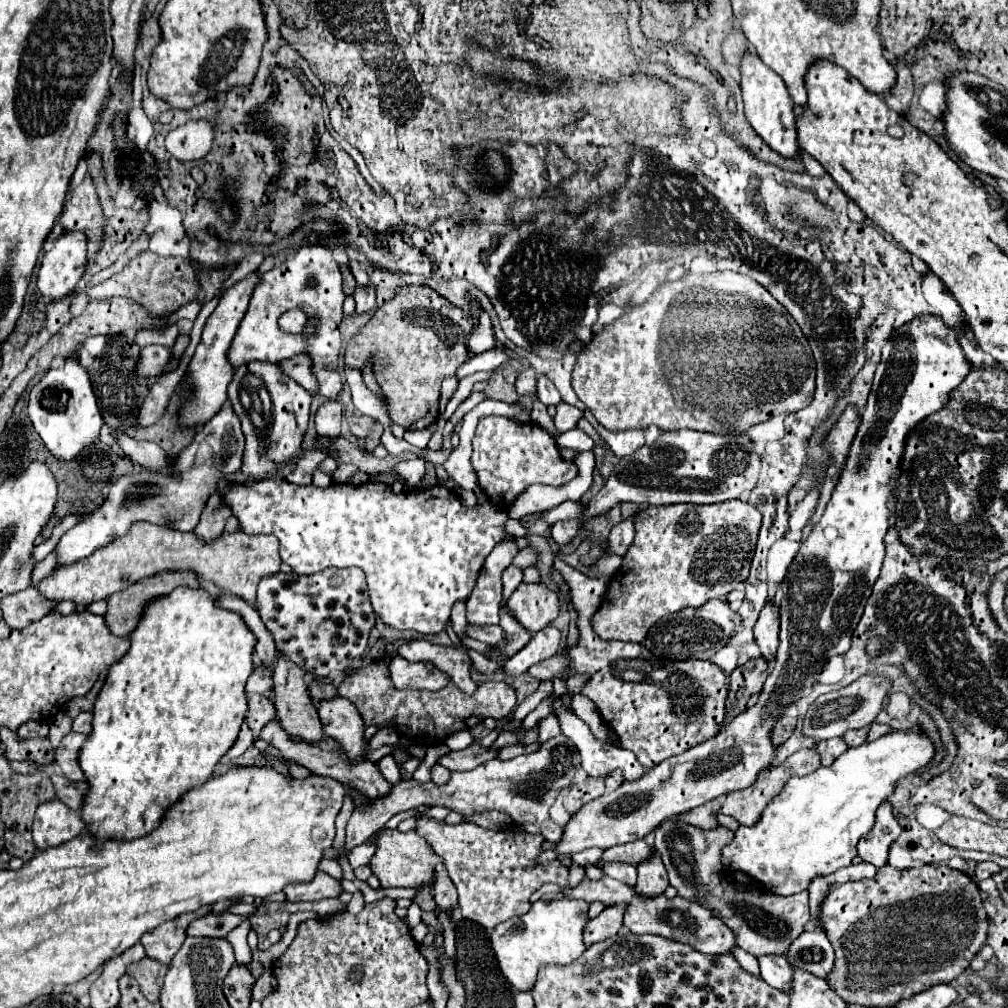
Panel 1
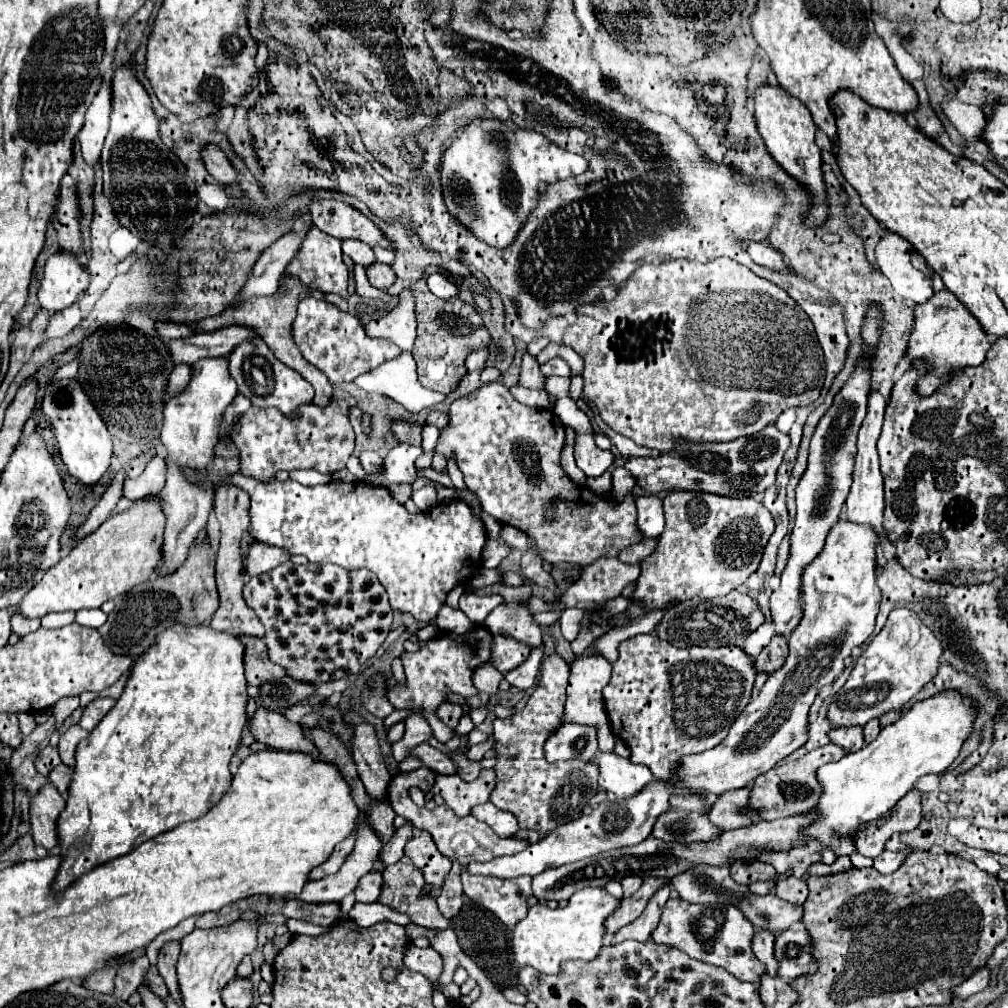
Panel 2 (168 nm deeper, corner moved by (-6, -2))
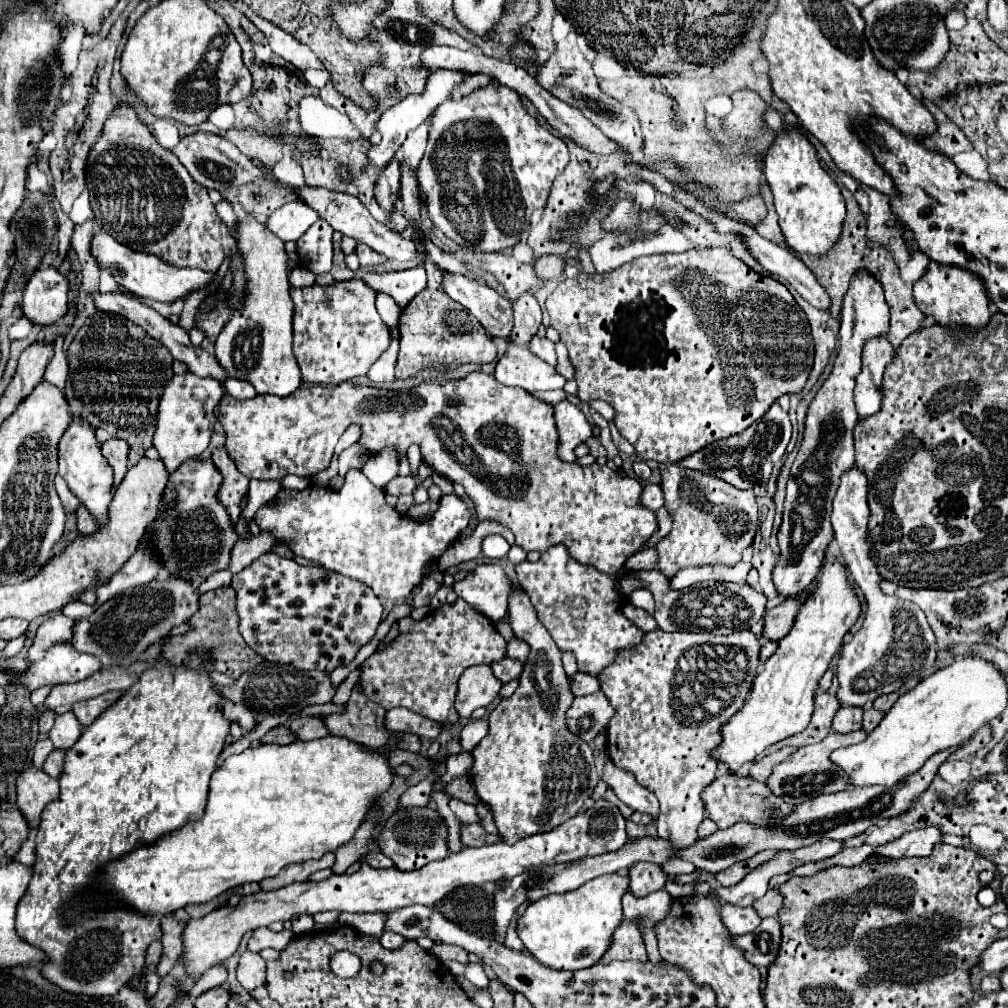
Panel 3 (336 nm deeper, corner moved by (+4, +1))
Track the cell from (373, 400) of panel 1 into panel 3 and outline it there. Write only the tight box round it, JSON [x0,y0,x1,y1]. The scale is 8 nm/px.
[292,281,390,385]

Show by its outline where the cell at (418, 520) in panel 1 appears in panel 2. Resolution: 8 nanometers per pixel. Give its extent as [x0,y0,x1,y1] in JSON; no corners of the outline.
[222,472,486,624]

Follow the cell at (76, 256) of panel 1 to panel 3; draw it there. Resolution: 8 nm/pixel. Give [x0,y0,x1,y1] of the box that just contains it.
[22,267,70,325]

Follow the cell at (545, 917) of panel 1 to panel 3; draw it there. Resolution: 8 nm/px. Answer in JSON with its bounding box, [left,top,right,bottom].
[516,873,628,971]

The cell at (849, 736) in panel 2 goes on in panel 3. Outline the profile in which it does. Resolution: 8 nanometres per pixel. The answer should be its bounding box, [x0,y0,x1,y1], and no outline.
[832,707,862,733]

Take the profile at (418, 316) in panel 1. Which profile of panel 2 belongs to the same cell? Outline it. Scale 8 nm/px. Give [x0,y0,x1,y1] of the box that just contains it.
[410,284,490,394]

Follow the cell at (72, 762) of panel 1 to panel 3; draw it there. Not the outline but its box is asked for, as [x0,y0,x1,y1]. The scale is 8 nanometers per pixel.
[48,711,82,751]

